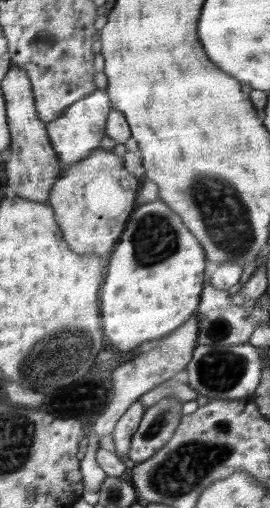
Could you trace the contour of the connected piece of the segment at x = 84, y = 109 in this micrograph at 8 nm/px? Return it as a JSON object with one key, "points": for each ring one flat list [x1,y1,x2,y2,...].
{"points":[[98,90,74,102,67,107,66,113,61,118,48,123,51,144,62,158,65,169,89,158,97,148,100,148,99,145,106,136,106,122,111,110,113,110,113,105,109,93,106,90]]}

